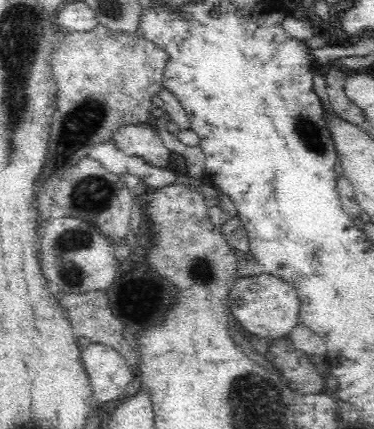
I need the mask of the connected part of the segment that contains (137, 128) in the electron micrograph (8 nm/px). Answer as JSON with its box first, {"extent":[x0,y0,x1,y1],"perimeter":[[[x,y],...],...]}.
{"extent":[112,123,171,167],"perimeter":[[[146,123],[125,125],[118,130],[112,139],[121,152],[129,157],[142,157],[153,167],[167,167],[171,152],[151,126]]]}

